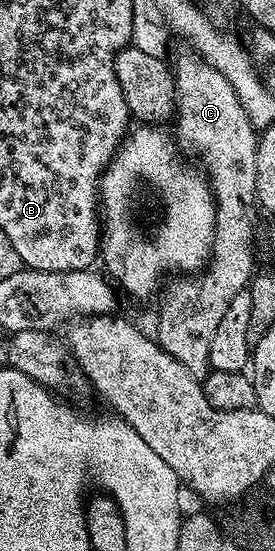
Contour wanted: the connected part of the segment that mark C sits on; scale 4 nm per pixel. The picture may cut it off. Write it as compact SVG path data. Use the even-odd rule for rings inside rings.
M188 52L175 62L175 79L177 81L177 108L175 123L181 129L181 138L209 157L213 168L211 175L212 192L216 199L216 230L214 232L211 261L204 271L205 279L198 286L181 286L169 294L169 299L161 306L161 319L157 322L156 342L179 364L183 364L192 374L204 376L209 373L209 353L211 339L219 328L219 320L223 320L231 299L246 289L249 279L255 273L253 267L253 210L255 191L257 189L257 139L258 131L251 124L243 104L239 104L239 96L225 76L211 64L207 64L196 53Z

